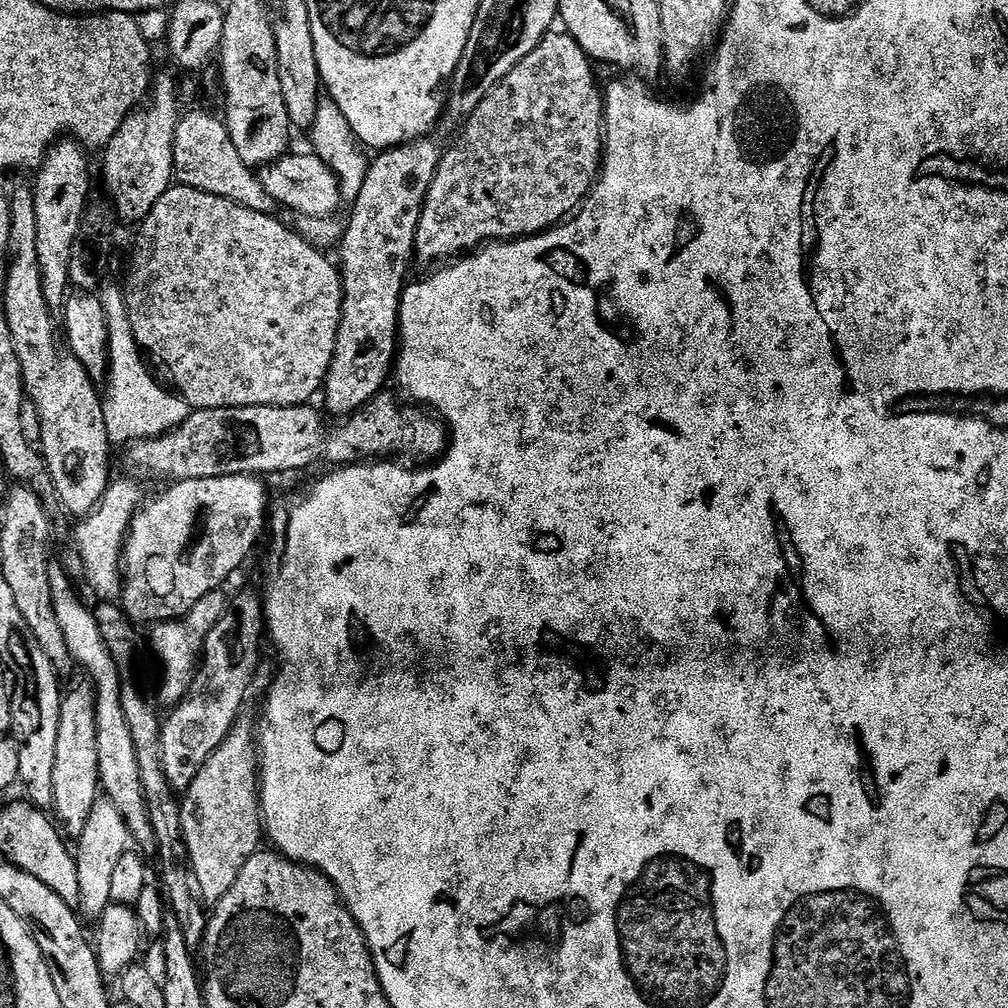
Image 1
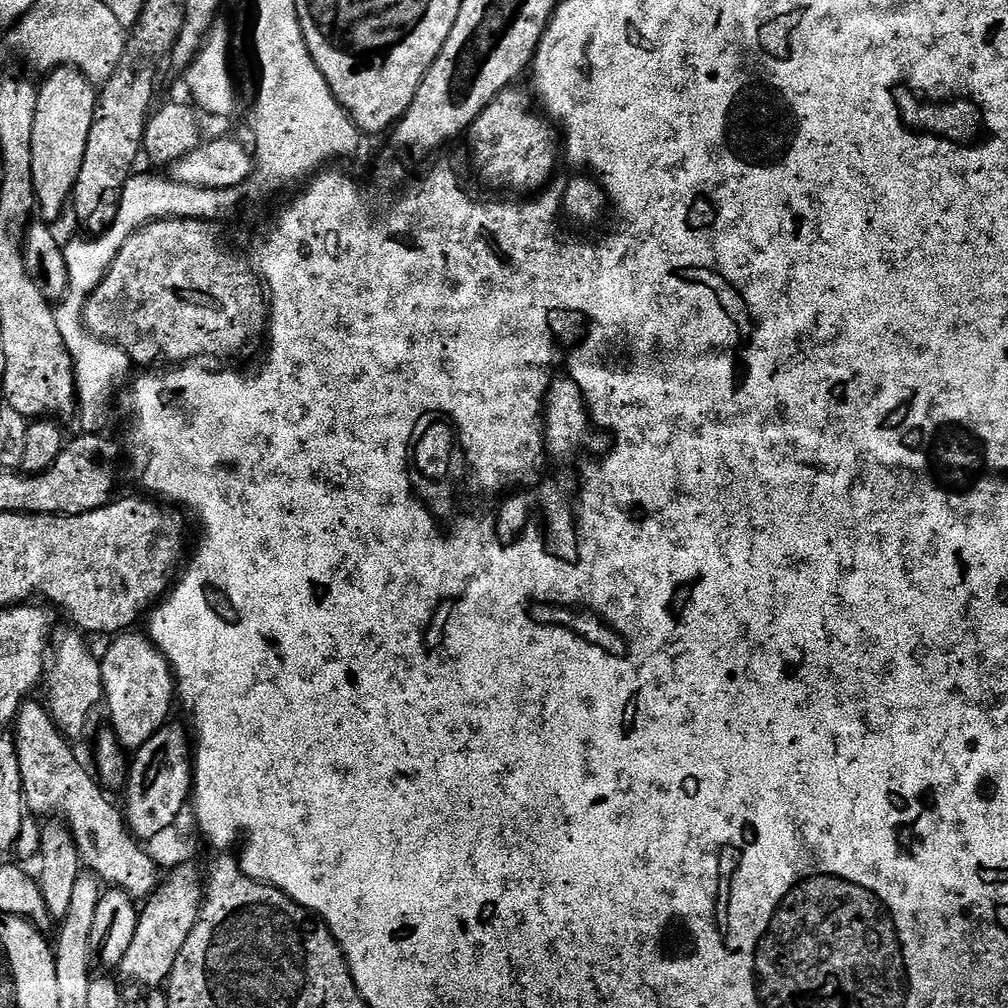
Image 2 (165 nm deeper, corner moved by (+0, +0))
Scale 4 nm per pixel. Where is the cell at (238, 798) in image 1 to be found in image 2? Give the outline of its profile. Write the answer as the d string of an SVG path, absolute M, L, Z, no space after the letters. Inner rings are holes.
M189 862L169 871L163 883L139 909L140 917L130 950L126 950L126 958L122 958L118 969L125 981L148 990L159 989L174 970L174 962L178 962L178 954L182 954L182 946L186 946L186 938L190 938L190 930L194 930L200 907L204 905L206 884L202 878L200 881L200 872L194 865Z

